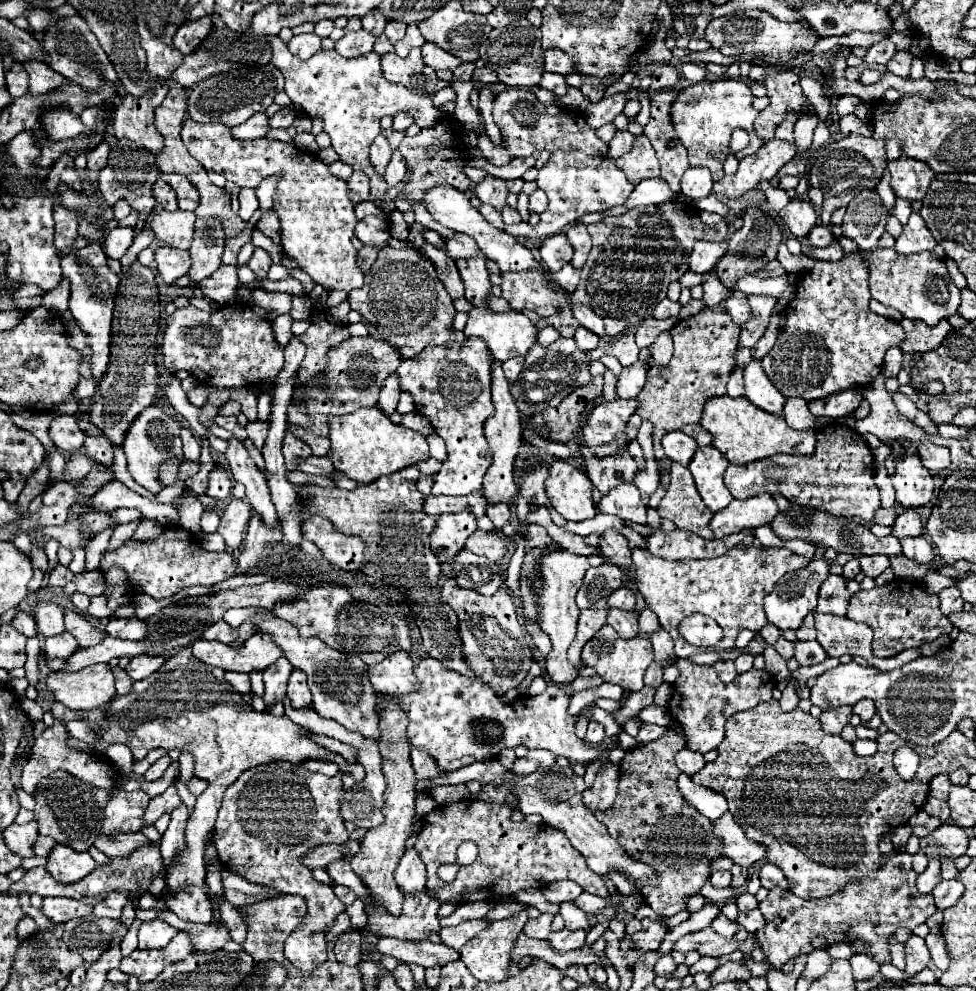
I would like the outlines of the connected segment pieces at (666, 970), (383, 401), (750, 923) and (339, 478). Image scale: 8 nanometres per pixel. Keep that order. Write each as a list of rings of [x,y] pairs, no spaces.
[[[671,954],[659,956],[659,960],[655,964],[655,974],[671,974],[675,970],[677,970],[677,964],[673,962],[673,956]]]
[[[397,372],[391,374],[385,382],[383,382],[383,388],[381,388],[381,396],[379,396],[379,402],[377,406],[385,412],[385,414],[391,414],[395,408],[397,408],[397,402],[399,402],[399,380],[397,380]]]
[[[757,908],[751,910],[751,912],[741,912],[739,918],[737,918],[737,922],[739,922],[749,934],[757,934],[757,932],[763,930],[763,926],[767,924],[765,918],[763,918],[763,914],[761,914]]]
[[[341,472],[337,474],[333,474],[332,480],[339,488],[349,490],[349,491],[354,490],[361,485],[360,483],[349,479],[345,474]]]

